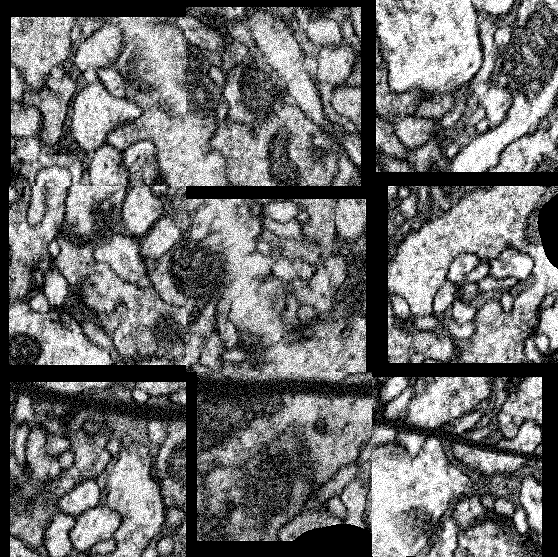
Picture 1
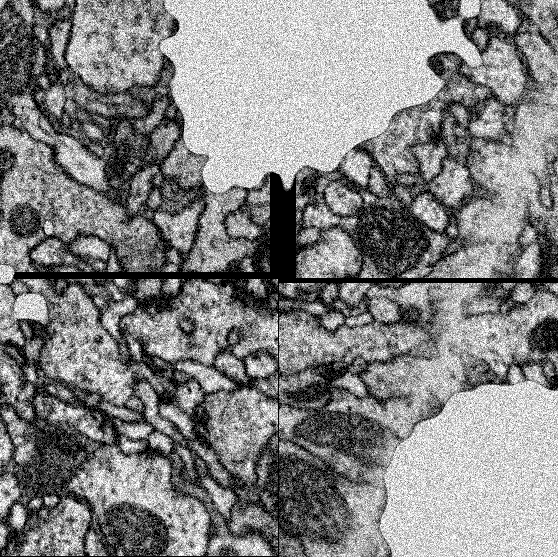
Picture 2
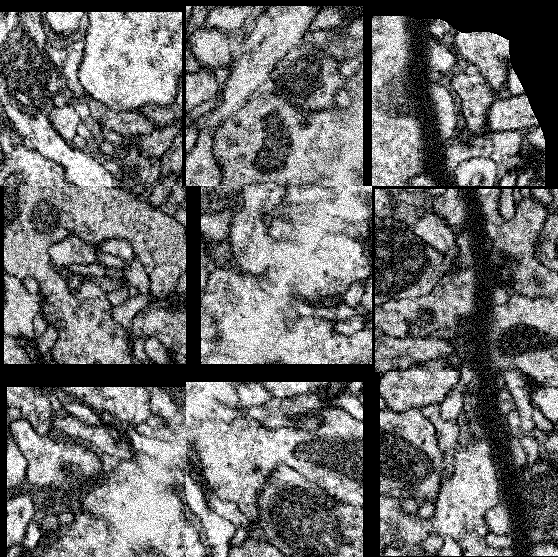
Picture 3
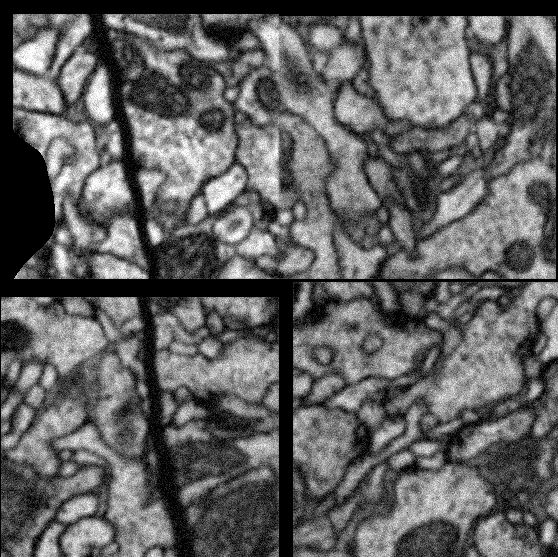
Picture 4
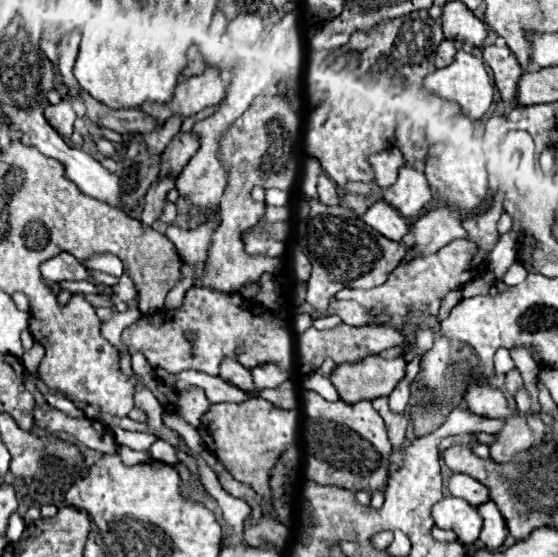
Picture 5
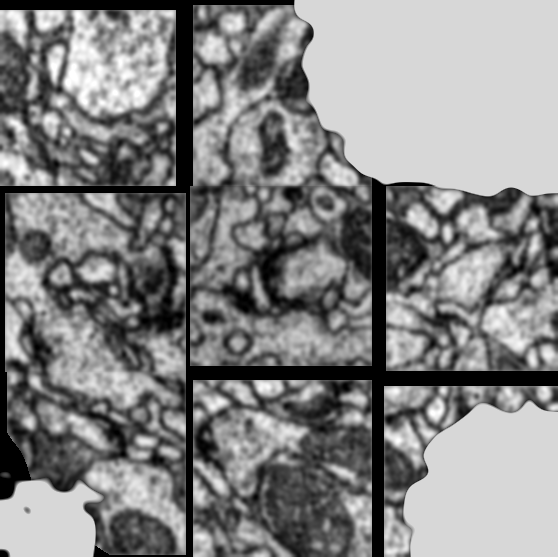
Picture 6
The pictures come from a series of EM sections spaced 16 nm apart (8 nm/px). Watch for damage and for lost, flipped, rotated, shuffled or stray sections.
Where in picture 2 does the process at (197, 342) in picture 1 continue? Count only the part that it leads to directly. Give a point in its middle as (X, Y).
(380, 310)

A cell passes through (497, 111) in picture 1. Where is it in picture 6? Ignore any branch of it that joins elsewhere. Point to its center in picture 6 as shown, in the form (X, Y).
(48, 123)

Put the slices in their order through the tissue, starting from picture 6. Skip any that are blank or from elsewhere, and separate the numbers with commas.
6, 4, 2, 5, 3, 1

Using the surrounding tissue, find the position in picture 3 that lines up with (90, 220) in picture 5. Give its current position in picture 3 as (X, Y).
(98, 203)

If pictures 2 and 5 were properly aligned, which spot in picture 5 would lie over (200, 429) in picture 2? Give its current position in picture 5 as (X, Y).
(207, 439)

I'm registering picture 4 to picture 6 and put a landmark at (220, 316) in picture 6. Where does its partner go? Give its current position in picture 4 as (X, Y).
(341, 328)

